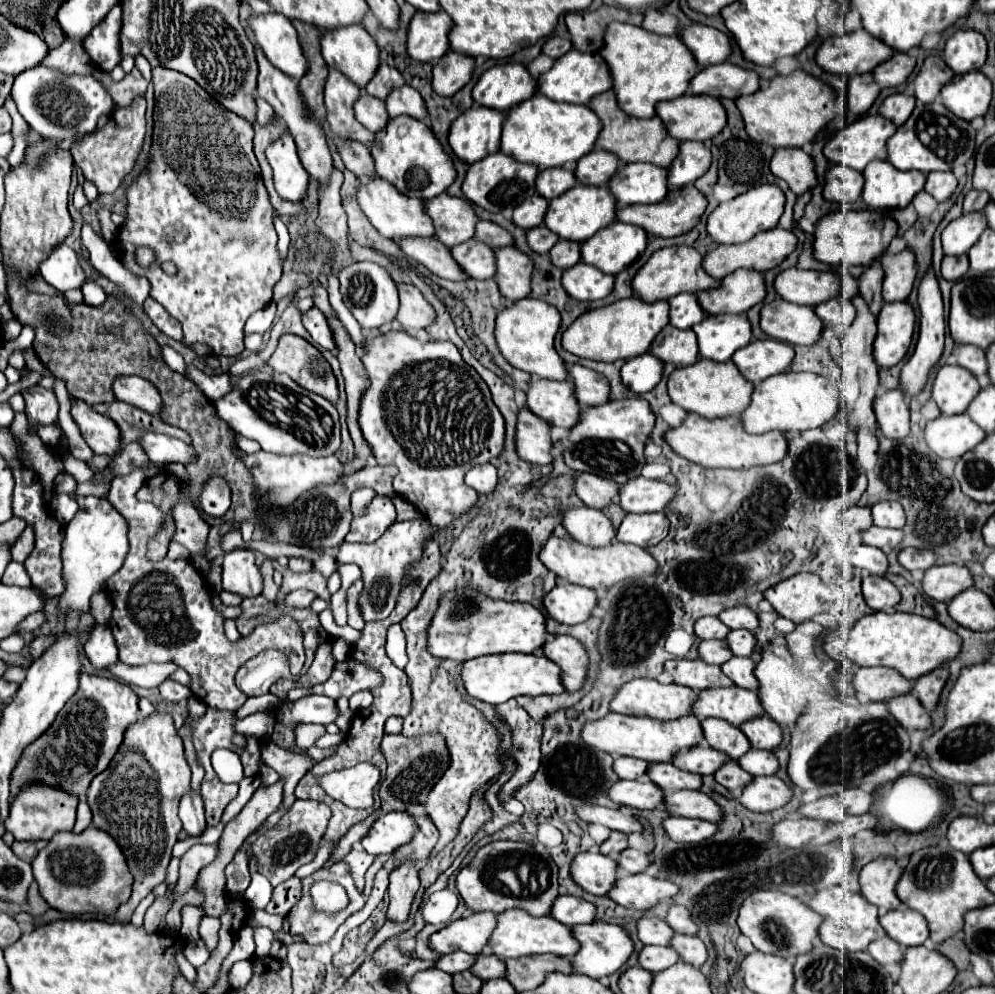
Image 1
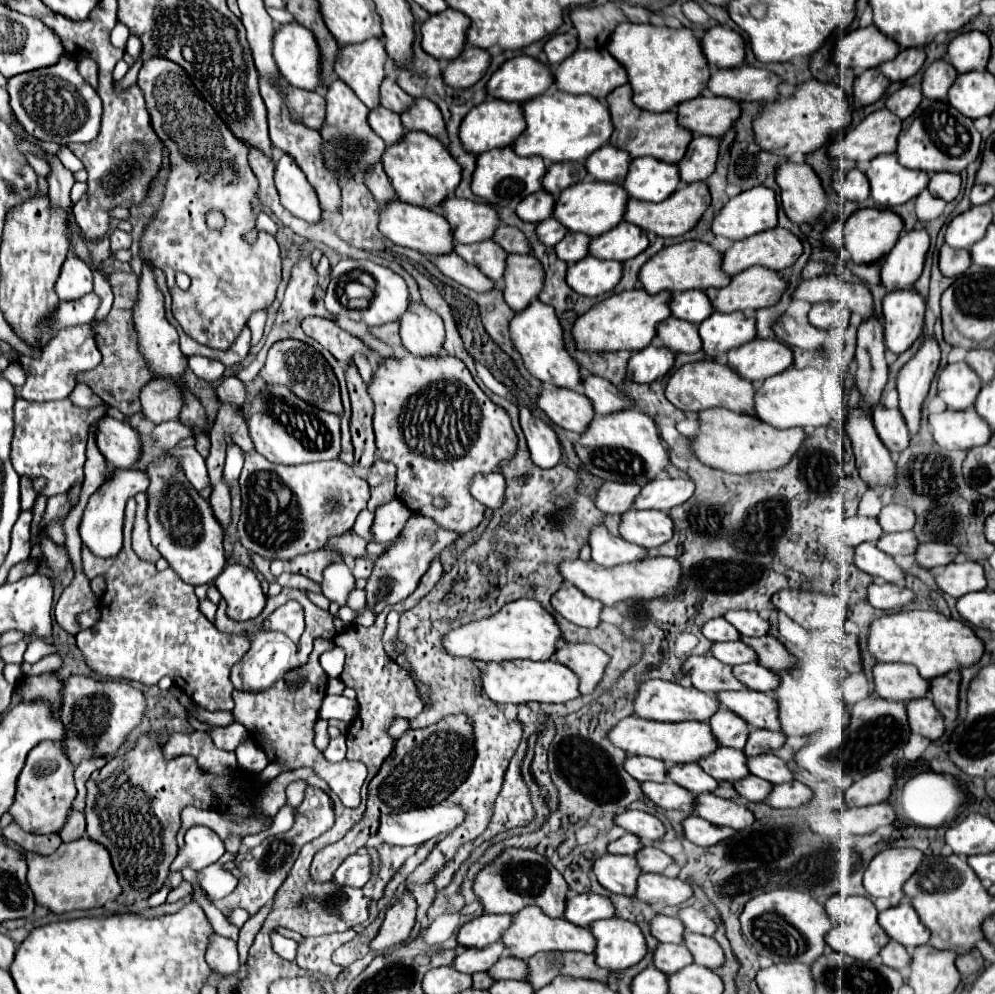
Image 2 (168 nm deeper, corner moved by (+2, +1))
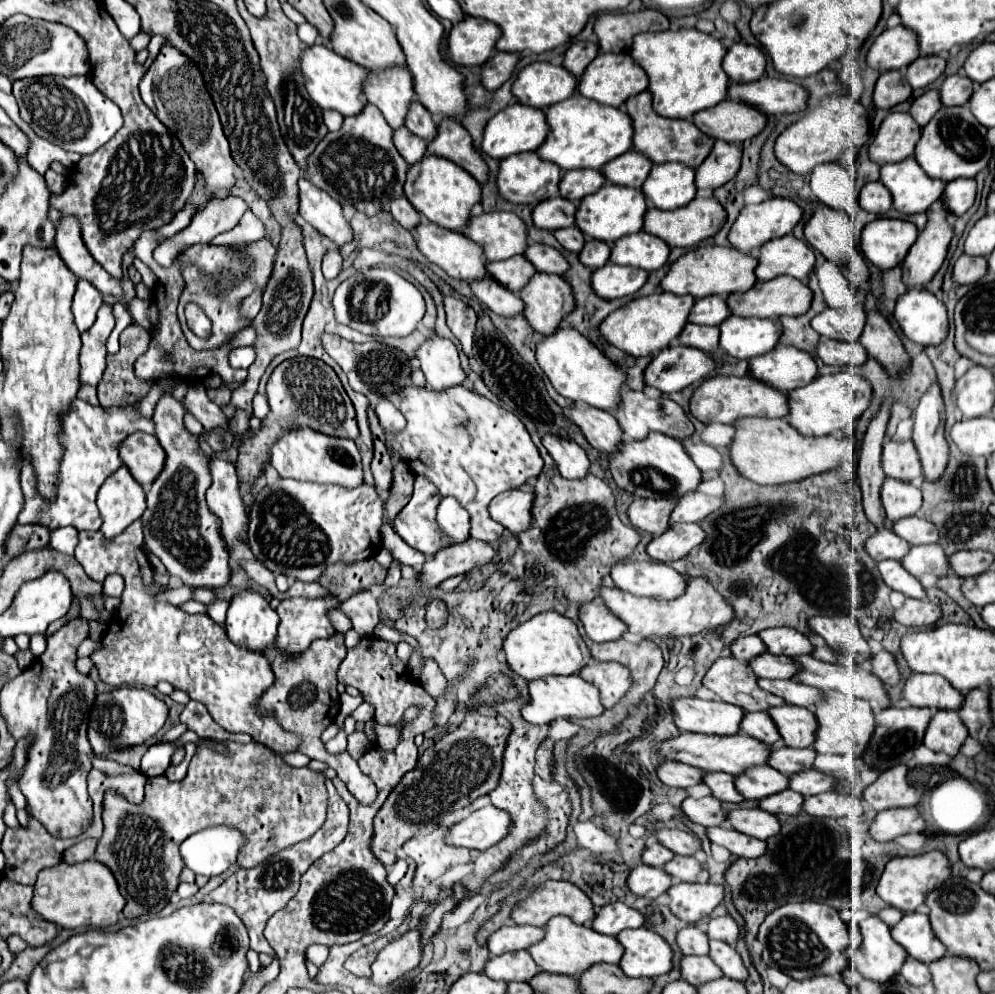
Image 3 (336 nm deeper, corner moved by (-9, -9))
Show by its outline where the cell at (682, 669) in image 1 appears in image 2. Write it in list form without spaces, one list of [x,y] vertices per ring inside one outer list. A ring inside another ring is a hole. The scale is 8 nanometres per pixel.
[[[702,654],[702,656],[690,656],[684,662],[684,674],[692,678],[694,688],[708,692],[708,694],[718,694],[722,690],[744,690],[746,686],[734,678],[732,666],[722,664],[716,660],[712,654]]]

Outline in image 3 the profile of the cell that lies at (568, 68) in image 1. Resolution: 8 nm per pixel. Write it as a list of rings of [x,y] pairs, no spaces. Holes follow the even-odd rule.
[[[599,54],[583,72],[577,84],[577,92],[581,92],[585,98],[591,98],[605,106],[623,106],[623,102],[629,96],[635,96],[639,92],[647,90],[647,74],[641,66],[633,62],[629,54]]]

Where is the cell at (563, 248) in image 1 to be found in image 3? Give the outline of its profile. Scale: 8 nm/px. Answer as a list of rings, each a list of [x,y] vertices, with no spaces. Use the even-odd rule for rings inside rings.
[[[587,240],[585,246],[583,246],[583,250],[579,252],[579,260],[581,260],[581,264],[585,264],[587,268],[597,270],[597,268],[601,268],[601,266],[607,264],[607,260],[609,260],[609,250],[611,250],[611,248],[609,248],[605,242],[601,242],[601,240]]]

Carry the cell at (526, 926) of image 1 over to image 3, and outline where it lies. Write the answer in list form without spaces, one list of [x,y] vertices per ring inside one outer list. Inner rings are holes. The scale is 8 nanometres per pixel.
[[[555,916],[555,918],[551,918],[545,924],[543,932],[545,932],[543,940],[539,940],[537,944],[533,944],[529,948],[531,958],[535,960],[535,964],[543,972],[555,972],[555,974],[575,976],[575,974],[581,974],[585,968],[589,968],[591,964],[597,964],[597,962],[619,964],[619,960],[623,956],[623,948],[621,948],[621,944],[613,936],[597,934],[589,926],[579,926],[579,924],[571,922],[567,916]]]

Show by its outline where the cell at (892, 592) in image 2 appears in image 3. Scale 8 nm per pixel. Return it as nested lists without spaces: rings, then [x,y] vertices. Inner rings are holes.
[[[907,598],[905,604],[893,612],[893,618],[905,626],[933,626],[941,616],[941,608],[929,600]]]

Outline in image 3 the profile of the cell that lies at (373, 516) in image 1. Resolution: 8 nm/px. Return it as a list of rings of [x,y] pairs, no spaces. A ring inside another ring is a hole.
[[[415,478],[415,492],[409,504],[393,520],[395,532],[415,550],[425,554],[435,554],[439,548],[453,544],[447,536],[437,532],[435,510],[439,504],[437,488],[425,480]]]

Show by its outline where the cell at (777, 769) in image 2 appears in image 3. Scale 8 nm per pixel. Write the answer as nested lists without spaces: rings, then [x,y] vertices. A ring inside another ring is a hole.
[[[803,770],[803,772],[791,774],[791,778],[789,778],[789,788],[803,796],[813,796],[813,794],[825,792],[825,790],[833,788],[833,784],[835,784],[835,780],[831,776],[825,776],[817,770]]]

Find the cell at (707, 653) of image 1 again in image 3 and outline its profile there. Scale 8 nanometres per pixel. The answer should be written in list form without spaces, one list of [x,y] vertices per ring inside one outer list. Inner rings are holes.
[[[767,652],[755,656],[749,662],[749,666],[753,668],[755,676],[759,676],[759,678],[783,678],[783,680],[789,680],[797,670],[797,666],[793,664],[791,658],[775,656],[775,654],[767,654]]]

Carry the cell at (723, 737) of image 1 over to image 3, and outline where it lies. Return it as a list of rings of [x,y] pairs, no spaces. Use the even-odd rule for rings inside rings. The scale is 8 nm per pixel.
[[[747,712],[739,724],[739,732],[743,732],[767,746],[775,744],[781,738],[767,712],[753,712],[753,714]]]

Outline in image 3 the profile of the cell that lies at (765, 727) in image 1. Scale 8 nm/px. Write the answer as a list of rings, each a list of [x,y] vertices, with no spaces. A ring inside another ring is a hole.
[[[775,746],[771,748],[769,756],[767,756],[767,764],[787,776],[811,768],[815,758],[815,750],[813,748],[787,748],[787,746]]]

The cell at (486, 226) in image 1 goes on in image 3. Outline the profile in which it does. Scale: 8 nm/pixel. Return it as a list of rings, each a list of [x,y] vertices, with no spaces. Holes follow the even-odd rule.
[[[529,244],[523,256],[535,266],[537,272],[549,272],[549,274],[563,276],[569,268],[569,264],[561,256],[561,252],[551,246],[545,246],[545,244]]]

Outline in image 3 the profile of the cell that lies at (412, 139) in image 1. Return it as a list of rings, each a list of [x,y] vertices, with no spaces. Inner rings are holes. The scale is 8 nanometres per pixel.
[[[425,154],[425,158],[419,164],[409,166],[403,190],[417,212],[425,214],[433,224],[457,232],[467,224],[473,204],[481,200],[481,184],[455,162],[435,154]]]

